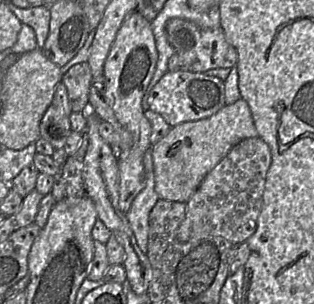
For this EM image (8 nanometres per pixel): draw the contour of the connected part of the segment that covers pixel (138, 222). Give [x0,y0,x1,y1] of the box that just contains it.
[126,149,159,253]

